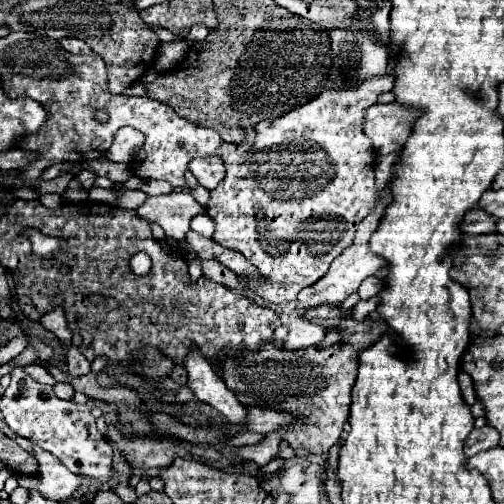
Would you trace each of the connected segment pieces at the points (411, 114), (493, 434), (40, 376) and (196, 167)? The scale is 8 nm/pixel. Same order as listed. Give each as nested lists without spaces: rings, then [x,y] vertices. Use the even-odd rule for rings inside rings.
[[[398,103],[388,105],[372,105],[364,111],[366,119],[362,131],[368,139],[372,139],[374,147],[382,155],[390,155],[400,151],[410,135],[412,121],[420,115],[420,111],[402,107]]]
[[[484,425],[482,429],[472,429],[472,433],[464,441],[464,453],[468,457],[474,457],[480,451],[498,447],[500,443],[500,433],[492,425]]]
[[[31,363],[24,366],[26,372],[36,381],[43,384],[54,386],[56,380],[49,374],[49,372],[37,363]]]
[[[216,155],[204,157],[204,159],[194,159],[188,169],[194,173],[198,183],[206,189],[214,189],[224,179],[224,173],[226,173],[222,159]]]

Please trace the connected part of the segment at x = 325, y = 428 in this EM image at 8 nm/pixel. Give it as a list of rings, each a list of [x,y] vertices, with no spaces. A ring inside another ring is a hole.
[[[318,307],[318,311],[310,311],[310,319],[326,319],[326,327],[340,327],[342,329],[342,341],[328,347],[328,349],[316,349],[308,347],[306,351],[280,351],[280,347],[274,347],[274,343],[264,343],[258,353],[240,355],[238,359],[234,355],[224,359],[224,369],[218,373],[226,387],[236,393],[240,403],[252,407],[252,405],[264,405],[270,409],[282,409],[294,413],[296,419],[306,417],[306,427],[298,433],[286,431],[286,425],[278,429],[282,433],[282,439],[286,439],[294,449],[306,447],[312,453],[326,453],[342,435],[342,427],[348,419],[348,407],[350,407],[350,391],[352,383],[356,379],[358,369],[358,353],[378,341],[382,333],[390,331],[384,323],[356,323],[346,315],[340,307]]]

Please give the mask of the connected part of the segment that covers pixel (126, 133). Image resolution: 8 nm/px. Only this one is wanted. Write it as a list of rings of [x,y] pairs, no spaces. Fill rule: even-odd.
[[[122,127],[114,135],[114,143],[112,143],[110,151],[106,153],[106,159],[114,161],[114,163],[130,163],[134,159],[134,155],[142,149],[144,141],[146,139],[144,139],[142,131],[136,131],[134,127]]]

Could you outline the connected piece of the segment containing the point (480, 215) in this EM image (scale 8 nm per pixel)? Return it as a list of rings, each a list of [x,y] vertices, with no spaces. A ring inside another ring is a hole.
[[[476,207],[476,209],[472,209],[472,211],[468,211],[468,213],[464,215],[464,225],[462,225],[462,229],[464,229],[466,233],[472,233],[472,235],[492,233],[492,231],[496,231],[496,223],[498,223],[498,219],[494,219],[492,215],[488,215],[484,209]]]

